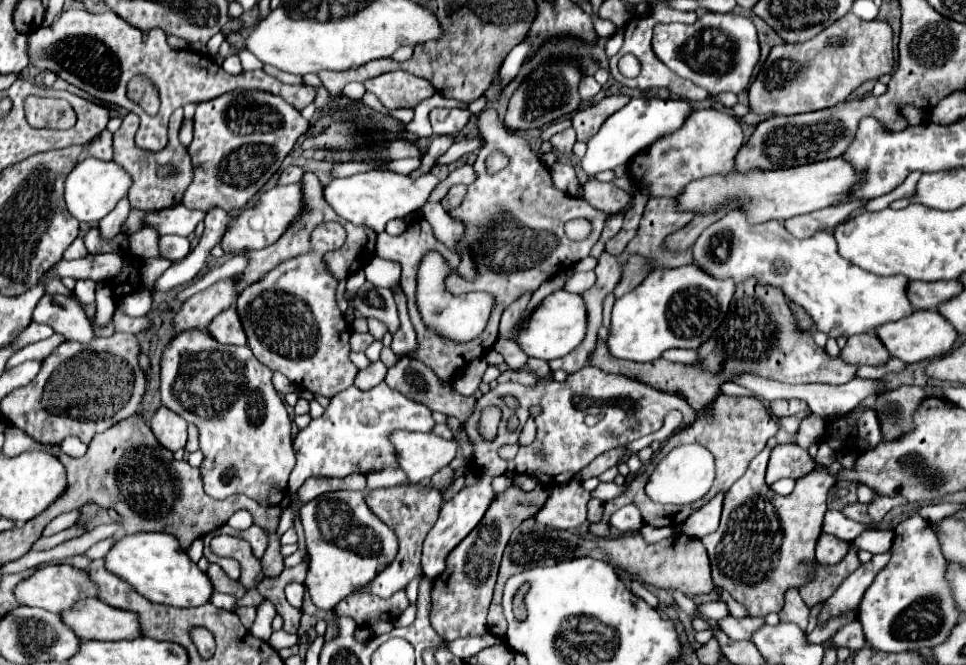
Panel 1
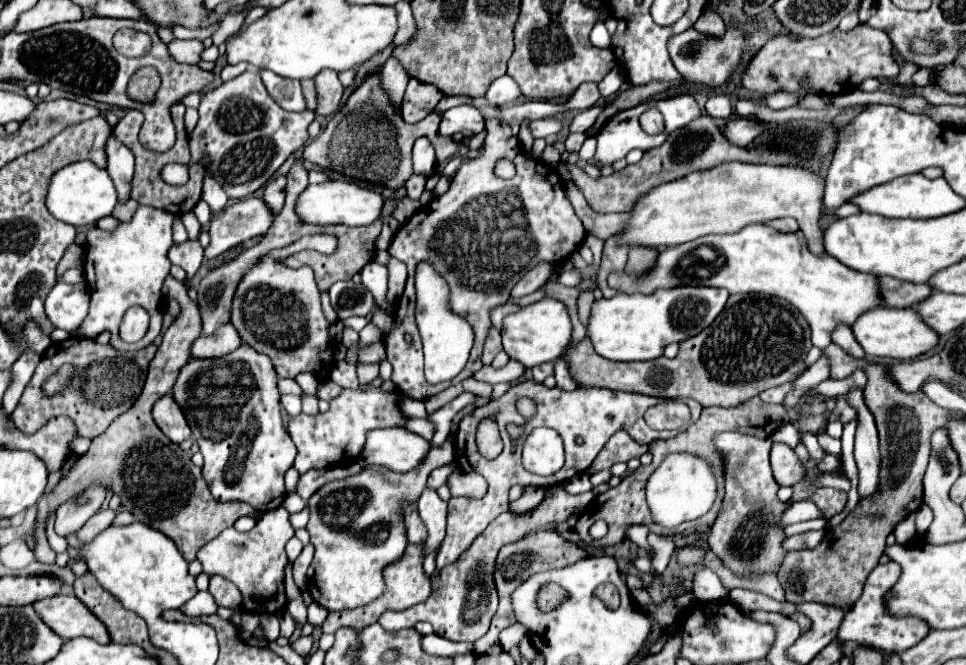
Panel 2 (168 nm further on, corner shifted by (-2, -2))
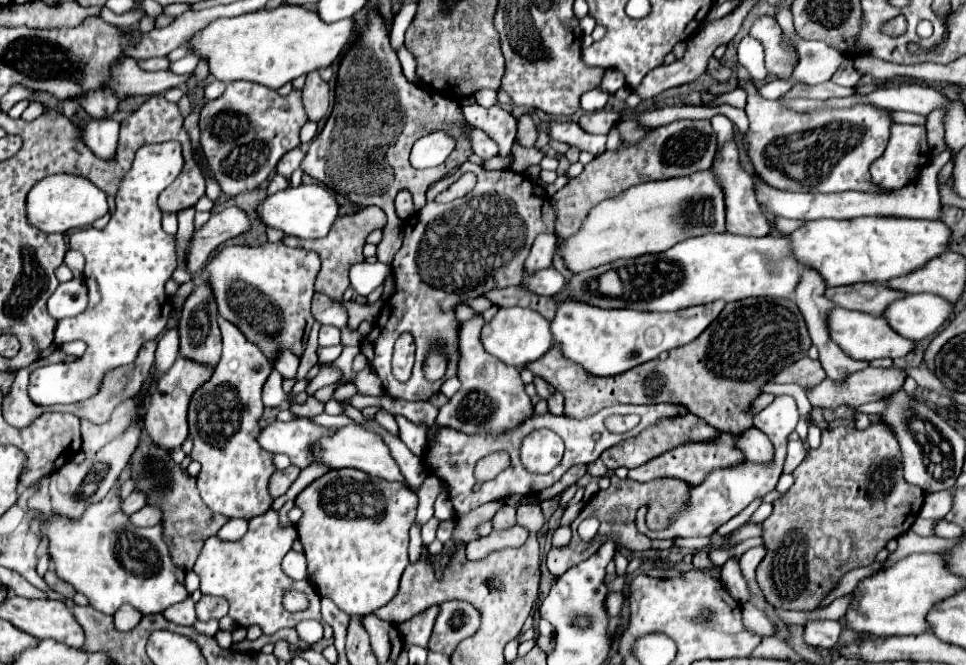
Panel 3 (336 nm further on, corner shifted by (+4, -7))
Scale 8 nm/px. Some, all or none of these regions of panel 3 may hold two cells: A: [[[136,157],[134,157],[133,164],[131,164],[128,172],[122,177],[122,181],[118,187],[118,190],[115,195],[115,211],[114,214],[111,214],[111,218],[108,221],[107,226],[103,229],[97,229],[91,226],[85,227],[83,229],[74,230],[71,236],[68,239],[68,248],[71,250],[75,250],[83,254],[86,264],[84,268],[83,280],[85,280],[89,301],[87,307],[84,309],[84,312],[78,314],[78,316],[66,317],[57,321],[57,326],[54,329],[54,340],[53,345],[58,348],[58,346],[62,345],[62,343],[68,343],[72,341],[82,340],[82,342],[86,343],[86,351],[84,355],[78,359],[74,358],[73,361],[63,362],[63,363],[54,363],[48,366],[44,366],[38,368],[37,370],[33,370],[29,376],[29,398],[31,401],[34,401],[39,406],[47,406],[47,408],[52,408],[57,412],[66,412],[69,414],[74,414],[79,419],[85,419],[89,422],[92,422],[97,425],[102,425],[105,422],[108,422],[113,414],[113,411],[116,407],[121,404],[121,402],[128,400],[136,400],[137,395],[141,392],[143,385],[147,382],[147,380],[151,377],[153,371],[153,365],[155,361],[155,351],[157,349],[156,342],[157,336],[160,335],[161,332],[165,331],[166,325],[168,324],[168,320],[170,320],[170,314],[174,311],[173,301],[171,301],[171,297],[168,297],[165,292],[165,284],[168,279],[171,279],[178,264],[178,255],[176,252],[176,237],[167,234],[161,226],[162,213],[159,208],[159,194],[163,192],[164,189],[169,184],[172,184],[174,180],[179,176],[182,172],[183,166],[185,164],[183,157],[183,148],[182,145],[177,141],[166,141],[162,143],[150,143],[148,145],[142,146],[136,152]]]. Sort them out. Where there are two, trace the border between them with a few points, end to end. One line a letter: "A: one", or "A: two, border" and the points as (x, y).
A: two, border (155, 339), (149, 339), (131, 362), (111, 370), (97, 393), (82, 401), (51, 407)

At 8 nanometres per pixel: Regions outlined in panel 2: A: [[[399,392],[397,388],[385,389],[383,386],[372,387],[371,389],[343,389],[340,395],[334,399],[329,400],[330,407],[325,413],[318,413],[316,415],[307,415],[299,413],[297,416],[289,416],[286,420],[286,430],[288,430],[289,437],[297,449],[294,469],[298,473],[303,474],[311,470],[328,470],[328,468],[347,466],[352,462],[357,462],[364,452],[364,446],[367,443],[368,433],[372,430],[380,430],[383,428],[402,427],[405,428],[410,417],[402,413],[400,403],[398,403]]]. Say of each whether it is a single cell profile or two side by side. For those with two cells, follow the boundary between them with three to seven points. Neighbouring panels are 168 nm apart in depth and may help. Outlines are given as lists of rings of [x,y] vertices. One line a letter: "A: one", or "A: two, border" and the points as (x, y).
A: one

